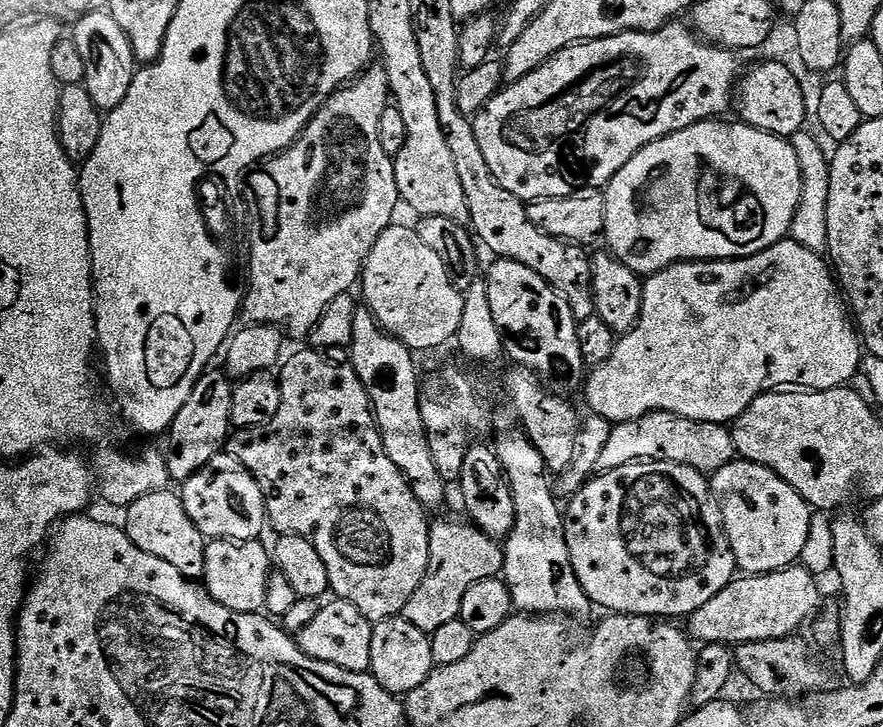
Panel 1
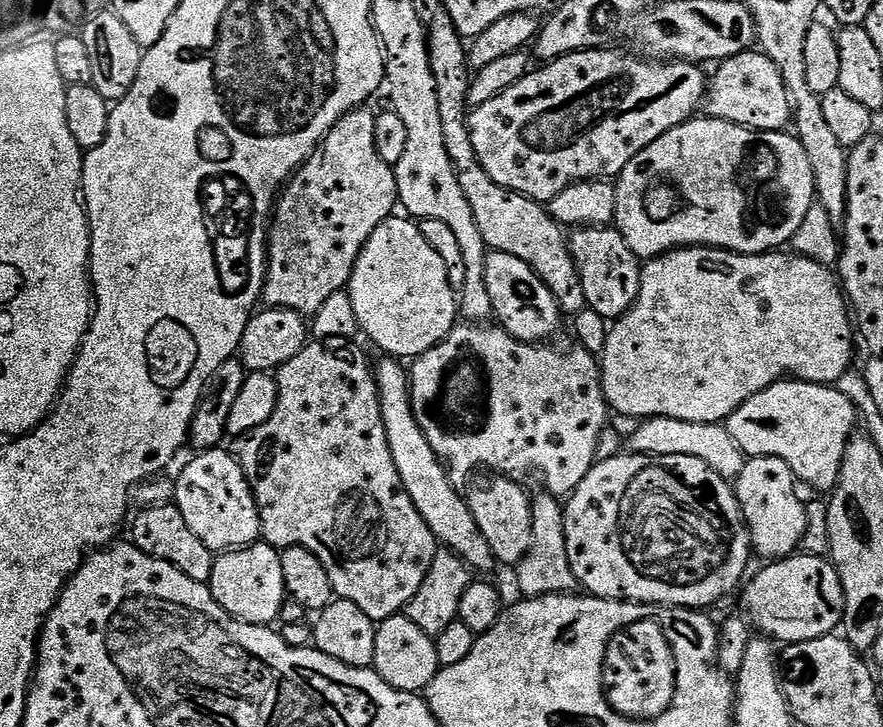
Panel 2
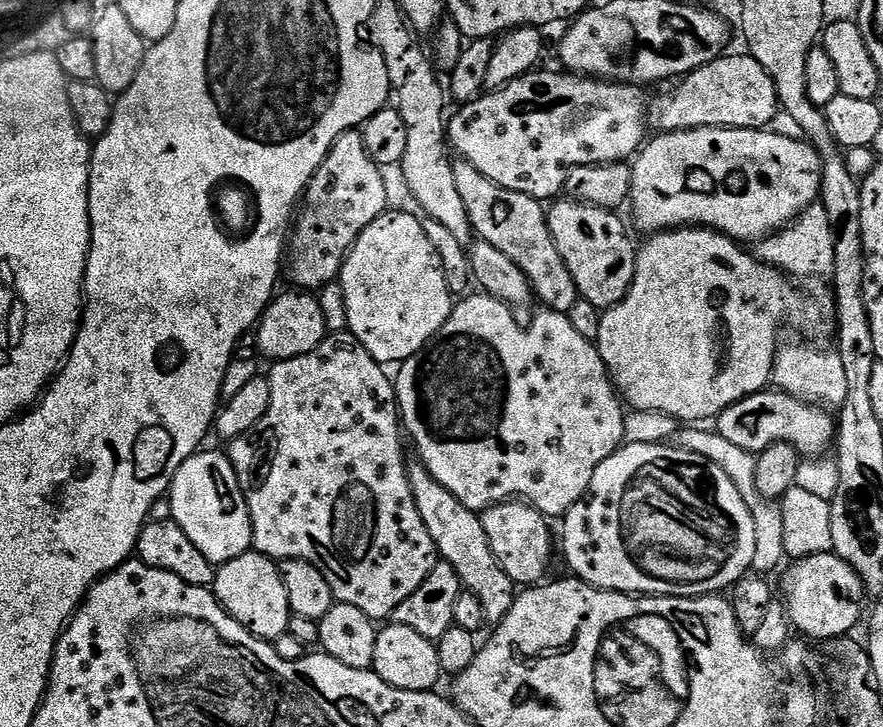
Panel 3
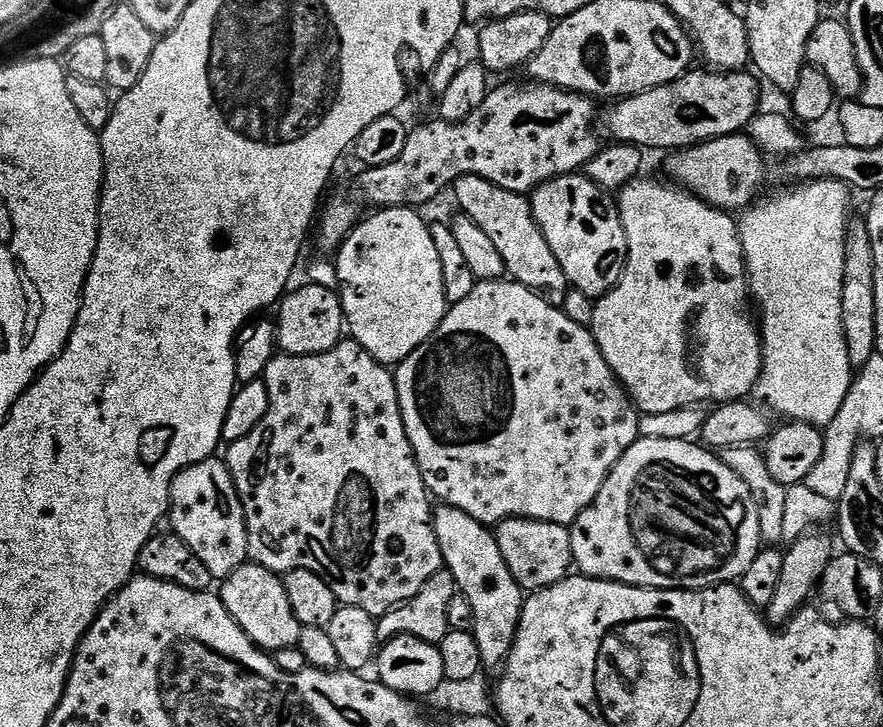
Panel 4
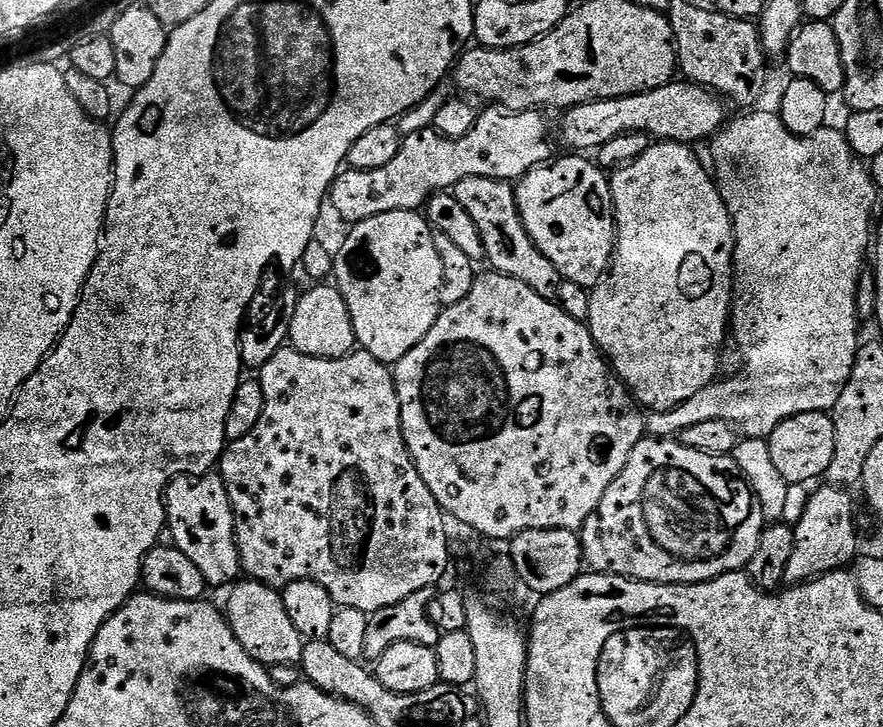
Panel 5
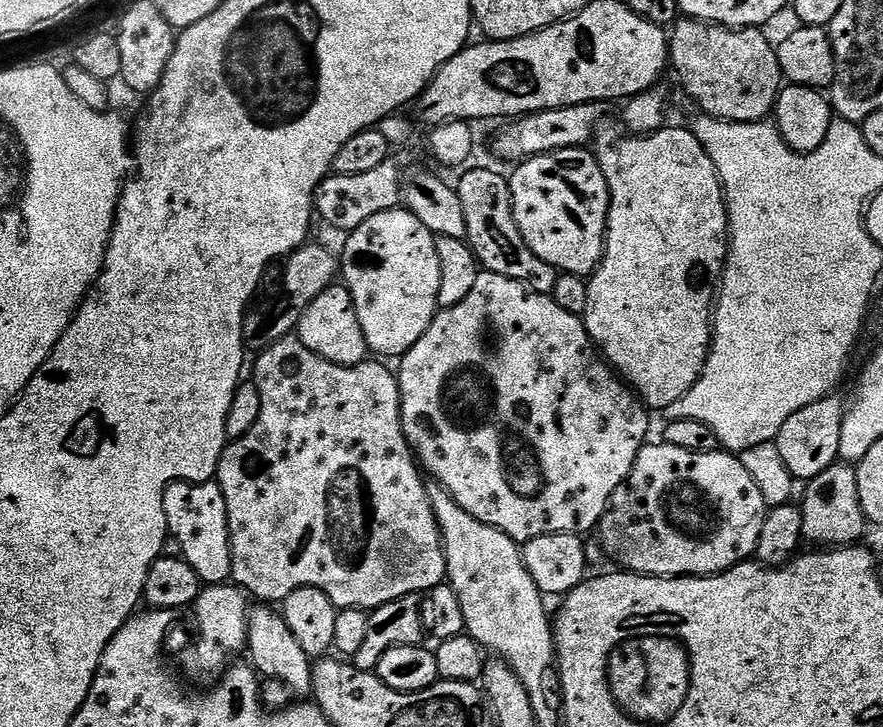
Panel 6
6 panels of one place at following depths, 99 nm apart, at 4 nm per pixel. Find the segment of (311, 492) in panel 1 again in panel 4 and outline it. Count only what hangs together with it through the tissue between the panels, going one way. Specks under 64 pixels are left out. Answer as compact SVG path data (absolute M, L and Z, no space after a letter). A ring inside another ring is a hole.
M344 338L326 354L277 354L272 357L270 366L266 366L262 379L270 394L266 418L262 418L262 422L258 422L258 426L254 426L254 430L250 430L246 438L229 444L226 448L226 463L244 511L249 561L277 574L290 570L310 570L318 574L318 578L322 578L326 586L330 586L330 590L334 590L341 605L366 610L366 614L377 618L386 615L392 608L405 604L410 598L414 598L414 594L418 594L418 590L422 590L422 586L426 586L426 582L430 582L430 578L434 578L434 574L441 572L444 559L442 550L438 550L438 538L432 525L434 504L428 487L424 484L414 450L410 446L410 438L406 434L395 375L385 365L379 364L357 340Z

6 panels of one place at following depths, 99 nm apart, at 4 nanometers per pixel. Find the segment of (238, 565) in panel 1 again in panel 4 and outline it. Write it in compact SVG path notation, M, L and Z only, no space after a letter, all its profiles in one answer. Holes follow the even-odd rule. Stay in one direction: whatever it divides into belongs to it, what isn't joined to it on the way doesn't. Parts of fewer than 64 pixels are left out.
M249 562L227 576L219 588L220 601L257 648L271 654L299 645L300 623L298 618L294 618L294 610L290 610L290 598L286 598L284 581L277 573L266 570L260 564Z

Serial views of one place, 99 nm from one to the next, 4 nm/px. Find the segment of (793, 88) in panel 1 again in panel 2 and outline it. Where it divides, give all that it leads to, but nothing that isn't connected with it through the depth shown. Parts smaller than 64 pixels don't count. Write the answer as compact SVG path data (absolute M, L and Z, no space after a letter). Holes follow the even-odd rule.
M749 50L729 60L721 60L715 65L716 73L711 73L706 84L707 115L714 120L725 120L743 128L752 128L755 132L783 132L789 127L792 119L790 98L786 94L786 82L774 62L759 50Z

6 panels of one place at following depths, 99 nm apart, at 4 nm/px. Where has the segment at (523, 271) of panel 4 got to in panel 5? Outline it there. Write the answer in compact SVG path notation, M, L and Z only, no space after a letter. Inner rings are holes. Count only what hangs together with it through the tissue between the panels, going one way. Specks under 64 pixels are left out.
M462 178L454 189L458 202L474 218L474 226L478 226L478 234L482 234L482 246L489 264L503 276L518 278L518 282L526 282L534 294L542 294L542 298L555 300L558 286L562 279L558 266L534 246L530 234L520 217L516 205L516 189L511 183L490 178Z

